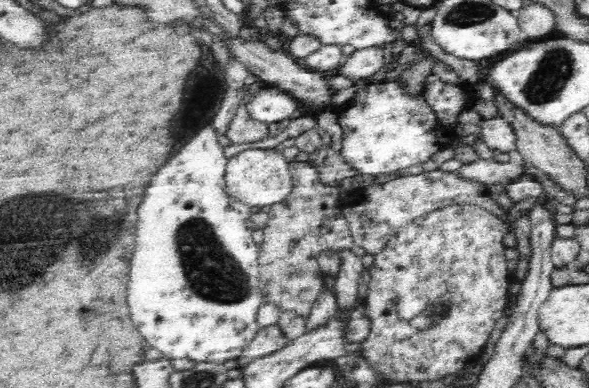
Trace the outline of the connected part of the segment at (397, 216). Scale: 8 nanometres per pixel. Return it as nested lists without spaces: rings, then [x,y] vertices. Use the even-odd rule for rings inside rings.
[[[440,168],[424,171],[418,175],[404,175],[402,177],[381,184],[374,183],[364,187],[363,199],[356,204],[343,207],[342,212],[347,217],[349,229],[353,236],[354,246],[363,248],[367,254],[379,253],[388,243],[389,235],[395,229],[407,225],[431,210],[443,209],[448,205],[478,205],[491,213],[505,213],[497,200],[490,196],[489,187],[481,181],[471,181],[461,173],[445,172]]]

